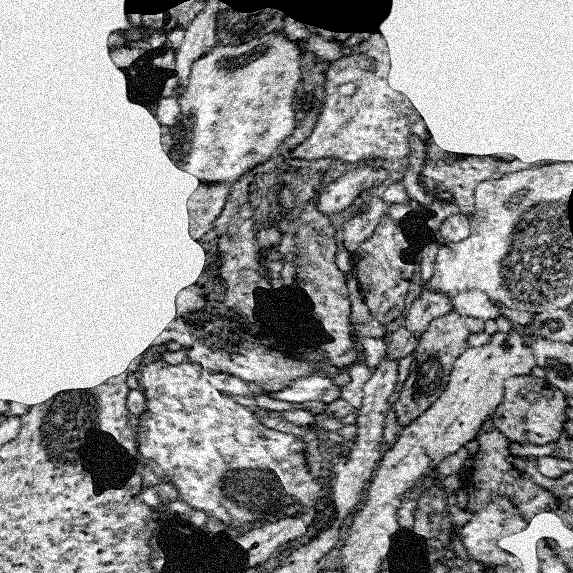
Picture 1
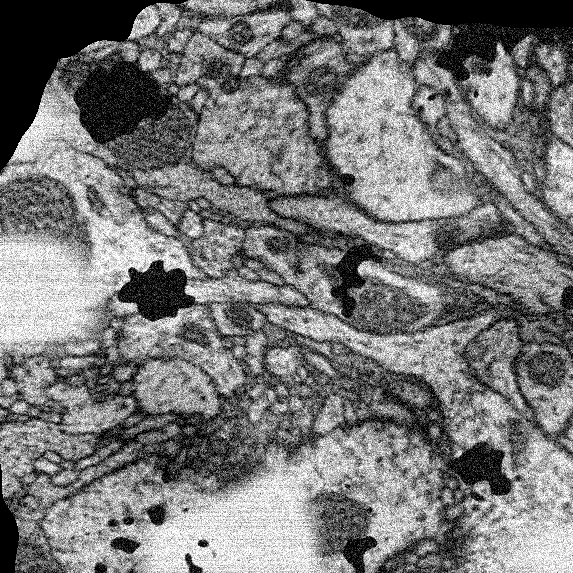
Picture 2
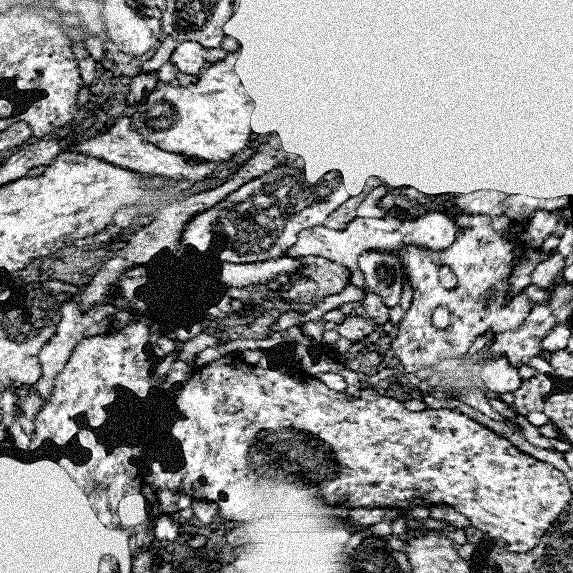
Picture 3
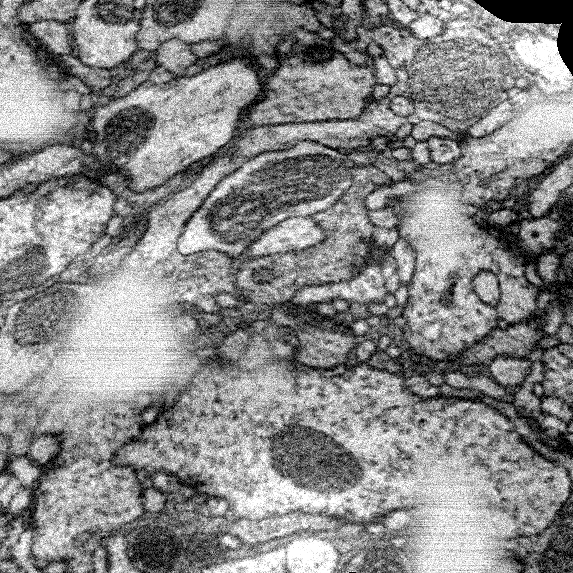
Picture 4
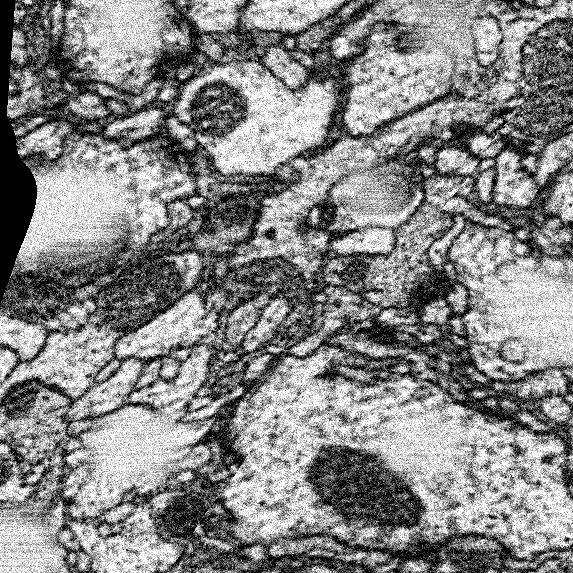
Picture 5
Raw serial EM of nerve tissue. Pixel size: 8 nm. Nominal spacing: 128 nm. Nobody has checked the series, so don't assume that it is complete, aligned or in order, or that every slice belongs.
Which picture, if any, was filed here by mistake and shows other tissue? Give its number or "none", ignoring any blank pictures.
none

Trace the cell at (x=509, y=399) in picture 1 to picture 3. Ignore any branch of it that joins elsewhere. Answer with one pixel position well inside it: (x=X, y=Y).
(x=498, y=376)

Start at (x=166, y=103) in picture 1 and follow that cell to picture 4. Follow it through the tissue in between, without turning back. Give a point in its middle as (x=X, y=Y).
(x=174, y=56)

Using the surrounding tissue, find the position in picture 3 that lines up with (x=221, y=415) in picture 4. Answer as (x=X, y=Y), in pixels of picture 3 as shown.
(x=216, y=422)

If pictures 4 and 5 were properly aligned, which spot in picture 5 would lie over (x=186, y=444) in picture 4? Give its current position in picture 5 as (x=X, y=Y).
(x=237, y=423)

